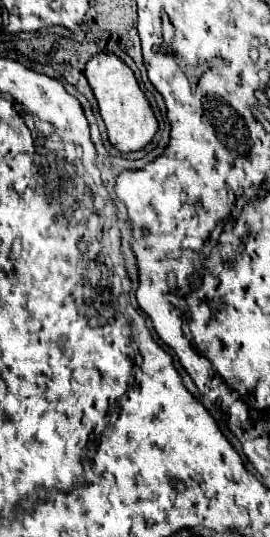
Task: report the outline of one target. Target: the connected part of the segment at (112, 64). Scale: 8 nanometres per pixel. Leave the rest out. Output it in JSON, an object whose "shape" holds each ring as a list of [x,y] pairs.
{"shape":[[[98,53],[86,63],[84,75],[98,101],[98,111],[106,123],[110,143],[118,151],[124,151],[124,153],[142,149],[158,131],[158,123],[156,123],[156,117],[142,93],[142,89],[138,87],[138,81],[136,81],[132,69],[114,53],[106,53],[106,55]]]}

